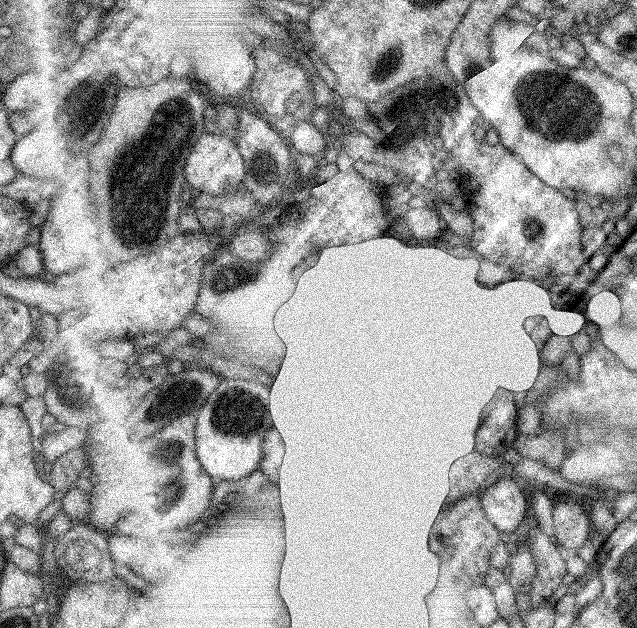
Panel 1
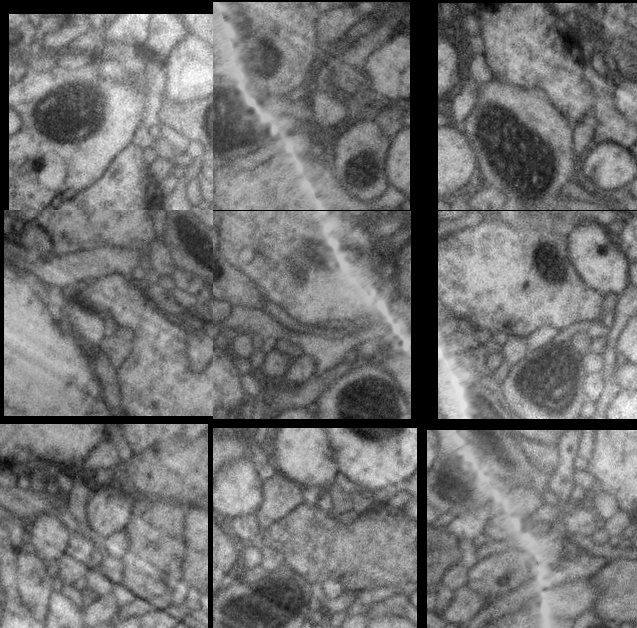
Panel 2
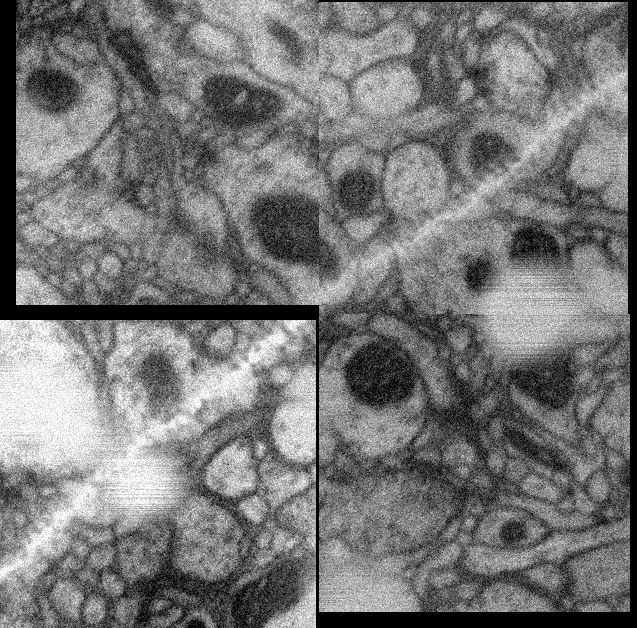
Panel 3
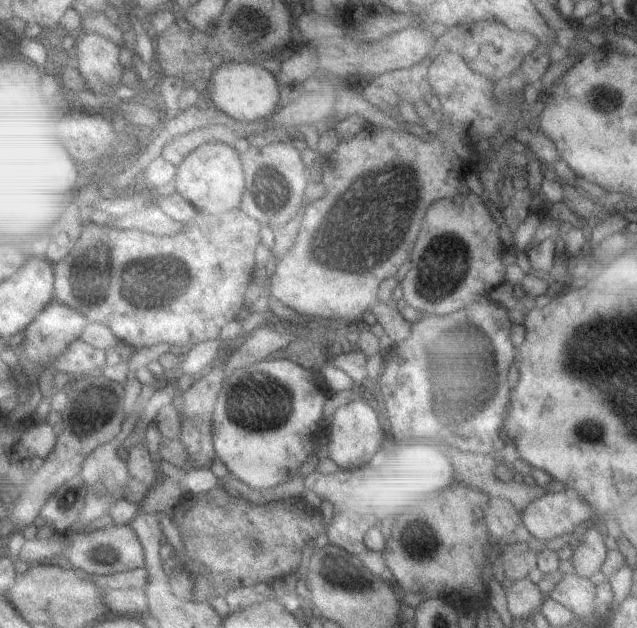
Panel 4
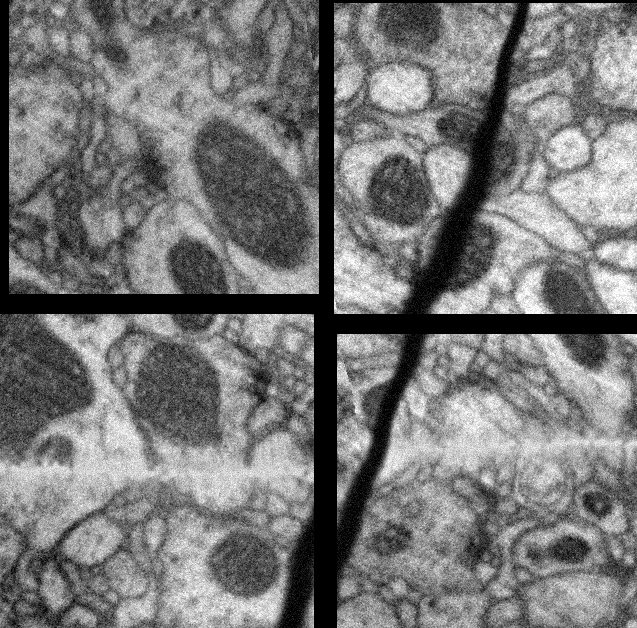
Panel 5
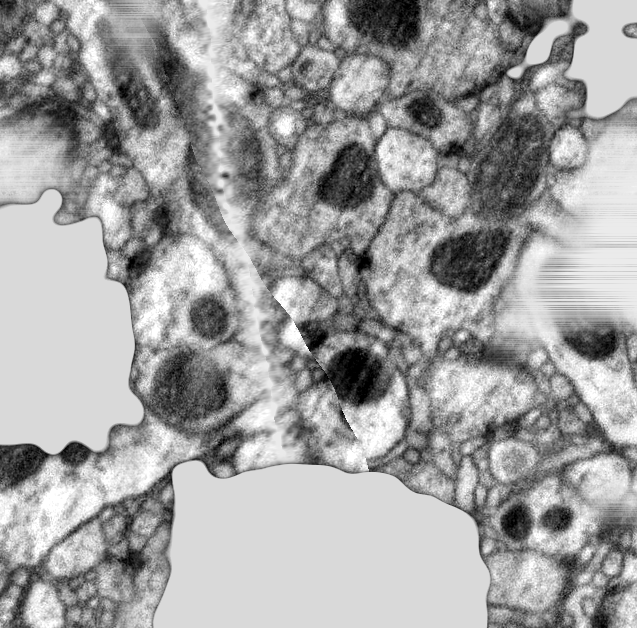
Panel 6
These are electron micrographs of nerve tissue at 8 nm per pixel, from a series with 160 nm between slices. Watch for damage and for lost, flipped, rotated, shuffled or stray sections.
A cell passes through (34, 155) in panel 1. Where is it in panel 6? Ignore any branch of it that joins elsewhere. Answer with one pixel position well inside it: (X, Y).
(568, 148)

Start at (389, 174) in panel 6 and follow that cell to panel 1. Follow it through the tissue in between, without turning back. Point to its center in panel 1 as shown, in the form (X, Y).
(214, 166)

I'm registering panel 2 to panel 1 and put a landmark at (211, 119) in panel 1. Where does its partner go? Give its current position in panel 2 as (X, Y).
(450, 114)

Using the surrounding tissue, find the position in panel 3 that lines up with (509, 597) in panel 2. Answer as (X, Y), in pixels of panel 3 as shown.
(502, 555)

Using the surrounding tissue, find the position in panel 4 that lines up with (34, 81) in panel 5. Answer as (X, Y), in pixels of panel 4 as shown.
(603, 83)

